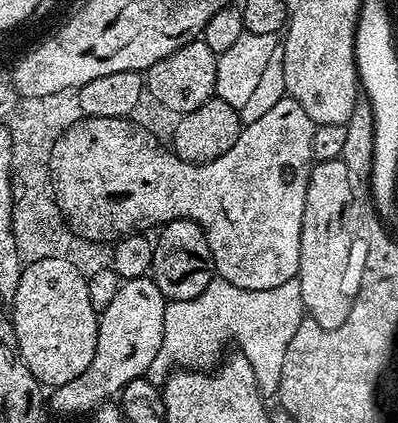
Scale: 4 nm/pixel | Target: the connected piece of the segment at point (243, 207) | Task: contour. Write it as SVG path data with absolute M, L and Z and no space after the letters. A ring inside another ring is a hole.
M285 95L279 100L277 107L272 107L270 111L265 111L265 115L261 115L261 119L244 125L243 130L239 132L237 143L233 143L233 147L229 147L229 151L225 151L225 155L221 155L212 161L207 161L204 165L197 165L194 161L181 159L168 146L166 149L163 146L166 144L160 138L149 135L149 131L142 129L133 119L125 117L118 117L117 119L84 117L80 121L73 123L59 138L55 139L50 147L49 170L51 187L55 193L56 205L60 214L67 221L67 224L71 226L72 231L86 240L111 243L120 237L127 236L128 233L151 231L147 229L153 228L154 225L162 227L168 221L196 221L203 228L204 235L207 236L209 251L213 251L216 258L219 258L215 263L215 271L222 280L249 291L269 291L273 287L281 287L281 283L289 283L296 280L299 275L301 219L305 215L305 191L309 187L309 175L313 164L311 152L313 151L313 131L315 126L315 121L309 119L309 115L305 112L305 107L301 107L301 103L297 103L297 99L293 99L290 95ZM226 253L231 253L231 261L223 261L223 256Z

